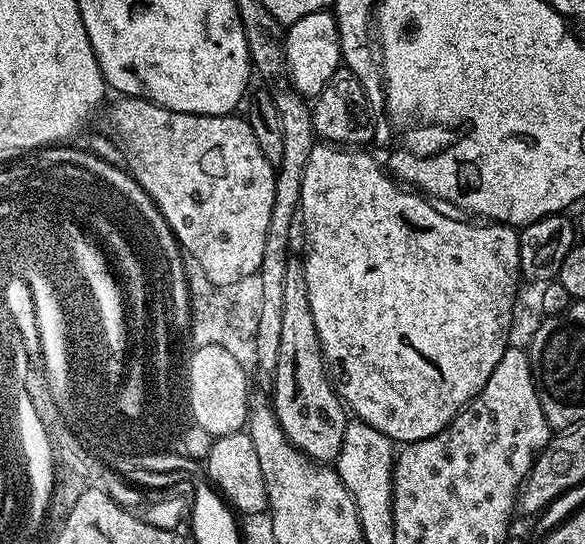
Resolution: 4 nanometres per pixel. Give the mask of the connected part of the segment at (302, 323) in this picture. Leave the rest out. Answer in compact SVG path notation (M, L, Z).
M290 259L287 273L283 275L283 324L277 372L273 374L271 384L271 404L285 438L313 461L336 462L343 447L347 410L337 396L319 343L319 331L315 331L315 315L311 315L311 299L307 299L305 262L301 259Z

